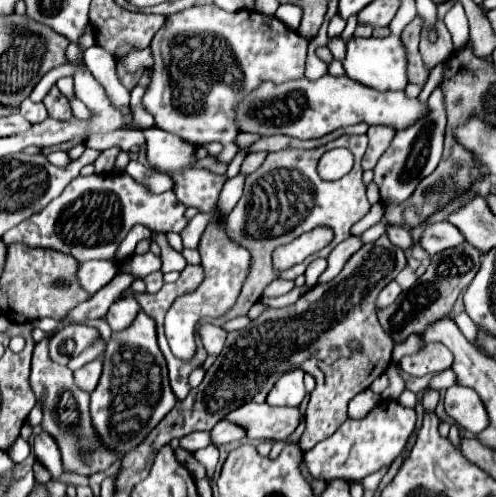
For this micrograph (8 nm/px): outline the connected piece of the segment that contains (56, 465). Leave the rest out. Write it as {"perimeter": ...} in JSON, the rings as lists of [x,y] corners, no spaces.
{"perimeter":[[[39,432],[33,438],[33,456],[39,464],[43,464],[53,476],[61,476],[63,468],[61,468],[61,454],[57,452],[57,444],[55,440],[47,434],[47,432]]]}

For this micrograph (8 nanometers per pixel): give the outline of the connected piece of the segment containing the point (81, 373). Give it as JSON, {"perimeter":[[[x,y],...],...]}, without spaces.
{"perimeter":[[[95,358],[93,362],[85,364],[83,368],[79,368],[75,372],[75,384],[79,388],[85,388],[87,392],[93,392],[93,388],[97,386],[99,376],[101,376],[101,358]]]}

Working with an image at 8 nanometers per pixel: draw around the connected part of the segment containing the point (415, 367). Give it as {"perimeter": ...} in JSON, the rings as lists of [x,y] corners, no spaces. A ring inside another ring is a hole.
{"perimeter":[[[428,343],[421,352],[403,356],[399,366],[411,376],[425,376],[433,372],[443,372],[453,366],[453,354],[443,344]],[[435,346],[435,350],[433,350]]]}

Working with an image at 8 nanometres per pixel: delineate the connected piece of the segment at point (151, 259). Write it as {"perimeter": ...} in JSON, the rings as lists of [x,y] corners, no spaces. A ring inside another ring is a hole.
{"perimeter":[[[147,252],[147,254],[141,254],[141,256],[133,256],[131,264],[125,264],[121,270],[123,272],[133,272],[135,276],[145,278],[151,272],[161,270],[161,256],[157,256],[153,252]]]}

